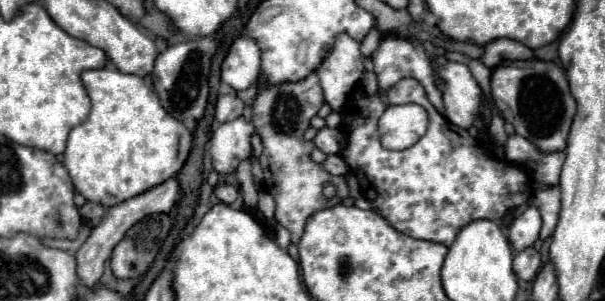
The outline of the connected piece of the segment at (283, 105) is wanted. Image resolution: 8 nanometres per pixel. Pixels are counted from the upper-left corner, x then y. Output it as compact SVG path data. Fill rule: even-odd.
M311 72L301 82L281 82L281 84L269 84L263 80L255 100L253 100L253 124L257 128L257 134L263 140L263 156L261 156L261 168L265 172L263 188L273 196L277 210L275 218L281 226L285 226L291 232L291 242L297 244L307 218L323 208L341 204L347 196L347 184L343 176L331 176L321 168L321 164L315 164L309 154L315 148L313 142L303 140L303 132L309 128L309 120L317 114L319 106L323 104L323 90L319 84L319 78L315 72ZM325 182L333 182L337 188L335 198L325 198L323 188Z

